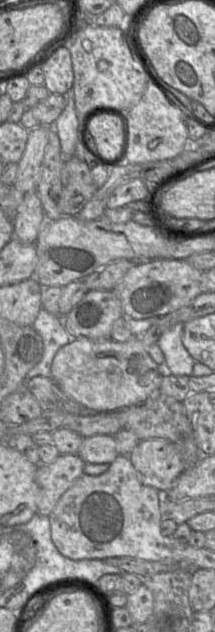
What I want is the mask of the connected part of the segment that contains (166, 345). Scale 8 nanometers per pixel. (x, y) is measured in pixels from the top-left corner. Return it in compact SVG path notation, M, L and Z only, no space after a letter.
M177 323L161 335L158 344L165 356L167 373L191 376L196 361L184 347L183 329L184 323Z

